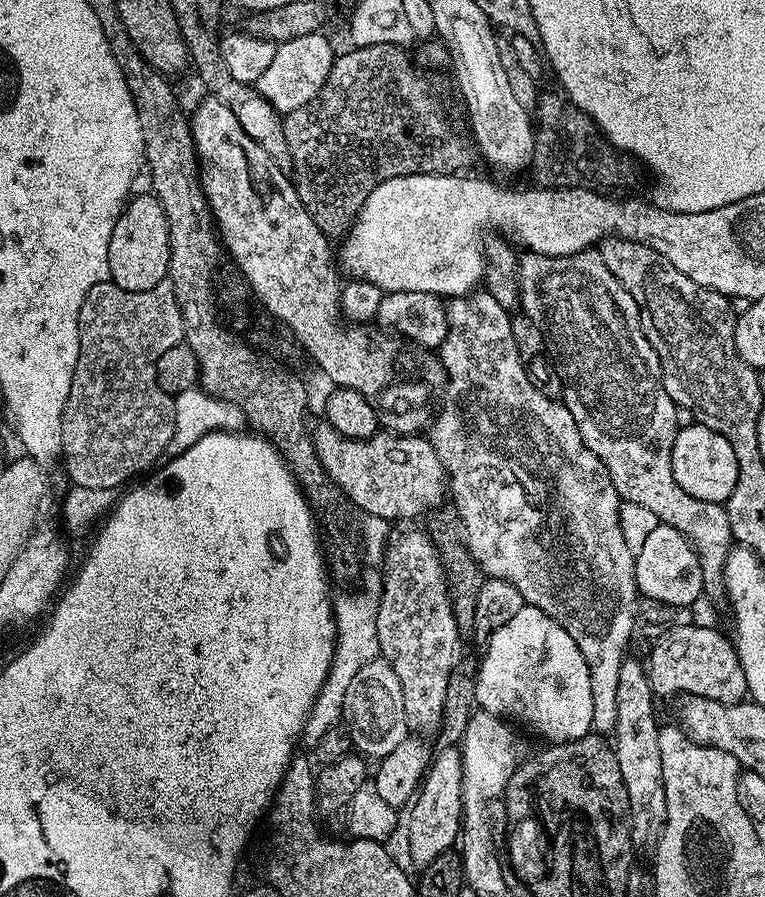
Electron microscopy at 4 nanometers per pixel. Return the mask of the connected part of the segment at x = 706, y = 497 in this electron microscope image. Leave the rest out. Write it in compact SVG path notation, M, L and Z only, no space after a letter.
M695 422L685 424L677 431L672 451L672 469L674 482L678 482L686 494L702 498L702 502L724 504L734 490L734 482L738 482L738 458L734 458L734 446L730 446L722 434Z

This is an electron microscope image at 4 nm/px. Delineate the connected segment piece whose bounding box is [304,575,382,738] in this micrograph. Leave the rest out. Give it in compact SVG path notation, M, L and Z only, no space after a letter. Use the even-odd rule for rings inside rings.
M365 575L362 584L366 587L361 592L348 590L345 596L336 596L332 605L332 617L336 619L336 649L330 670L326 674L326 682L322 690L318 690L314 706L308 712L308 721L304 723L304 736L319 738L332 728L341 723L346 698L346 686L350 686L354 674L366 666L366 662L377 659L380 656L378 646L378 626L376 615L380 605L381 577Z

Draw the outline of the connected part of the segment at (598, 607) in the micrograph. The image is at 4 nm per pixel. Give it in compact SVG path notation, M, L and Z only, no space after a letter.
M477 290L466 296L453 296L447 301L446 307L448 309L448 333L446 338L441 342L438 355L442 366L444 367L444 374L446 377L446 391L442 396L442 403L439 405L438 411L435 413L434 419L427 429L426 438L434 446L434 450L438 454L438 458L444 467L444 474L447 480L446 488L450 493L450 500L456 506L457 512L460 515L463 524L463 535L466 537L467 555L471 559L471 563L476 565L484 573L485 577L493 580L505 580L510 582L510 586L514 586L514 590L518 590L518 594L522 594L525 604L533 604L538 610L542 610L550 618L554 618L558 622L558 626L562 626L562 630L566 630L566 634L570 634L570 638L574 638L574 642L578 646L578 650L582 650L582 658L586 658L586 666L590 670L590 698L594 698L594 718L592 719L592 732L596 734L612 734L615 733L616 723L618 722L618 670L622 670L622 662L626 658L624 652L630 648L630 641L632 640L632 631L636 625L636 617L638 615L638 607L636 608L636 600L638 601L638 593L636 590L636 562L633 554L630 552L625 538L622 538L622 528L619 525L619 508L622 503L619 494L614 490L614 482L610 482L610 474L606 470L606 466L602 466L602 462L597 456L591 452L586 446L586 442L582 442L582 434L578 434L578 422L574 422L574 414L570 414L570 410L560 400L551 400L546 398L537 390L537 388L530 382L530 378L524 369L522 358L518 354L518 346L514 342L514 334L512 333L512 316L510 312L498 306L494 298L490 296L485 290Z

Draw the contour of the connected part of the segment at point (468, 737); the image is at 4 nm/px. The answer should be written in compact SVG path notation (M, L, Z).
M476 710L469 718L466 726L464 739L458 747L462 754L462 806L480 803L480 808L490 808L493 802L499 801L508 791L514 774L519 770L522 763L520 756L520 740L516 737L517 729L511 723L505 722L501 717L490 714L483 710Z

